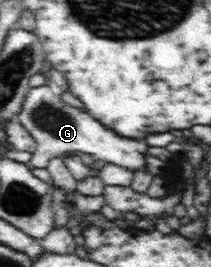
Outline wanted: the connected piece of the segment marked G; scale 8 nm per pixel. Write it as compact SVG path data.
M40 85L29 90L22 110L16 120L30 133L37 143L37 151L30 158L27 166L30 170L46 169L51 159L69 154L88 154L96 160L109 162L114 166L140 172L147 168L146 154L148 144L142 140L124 140L122 136L102 124L98 124L86 111L65 103L61 95L56 95L48 85Z

